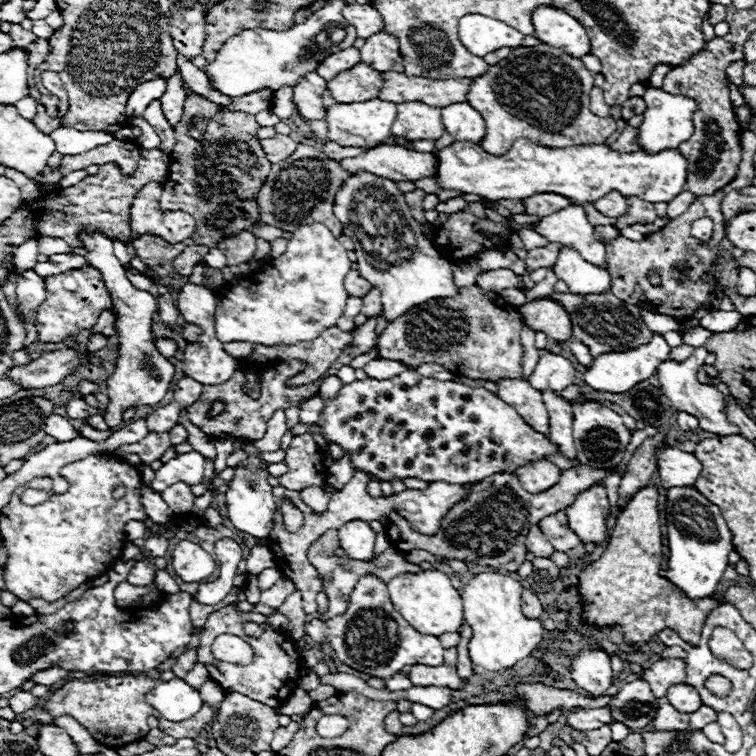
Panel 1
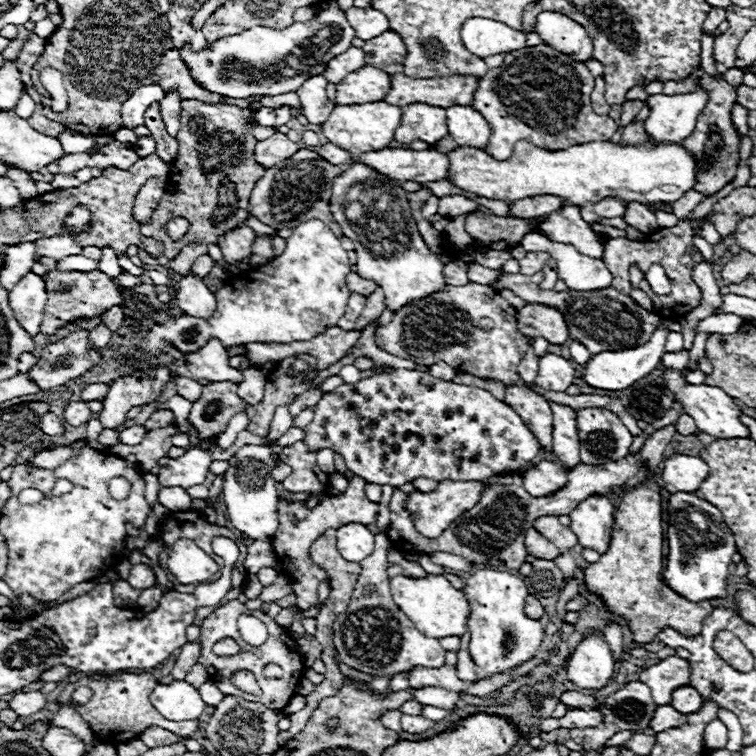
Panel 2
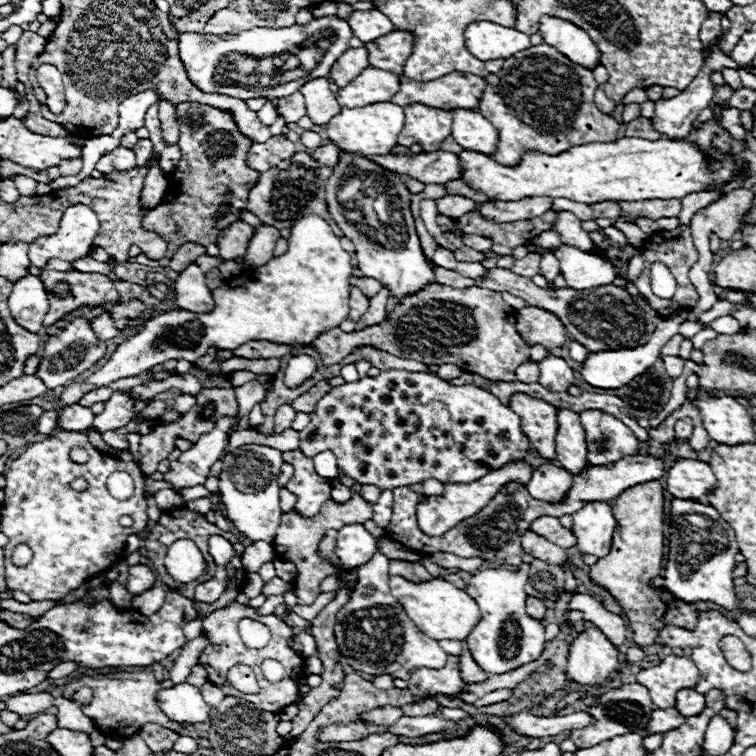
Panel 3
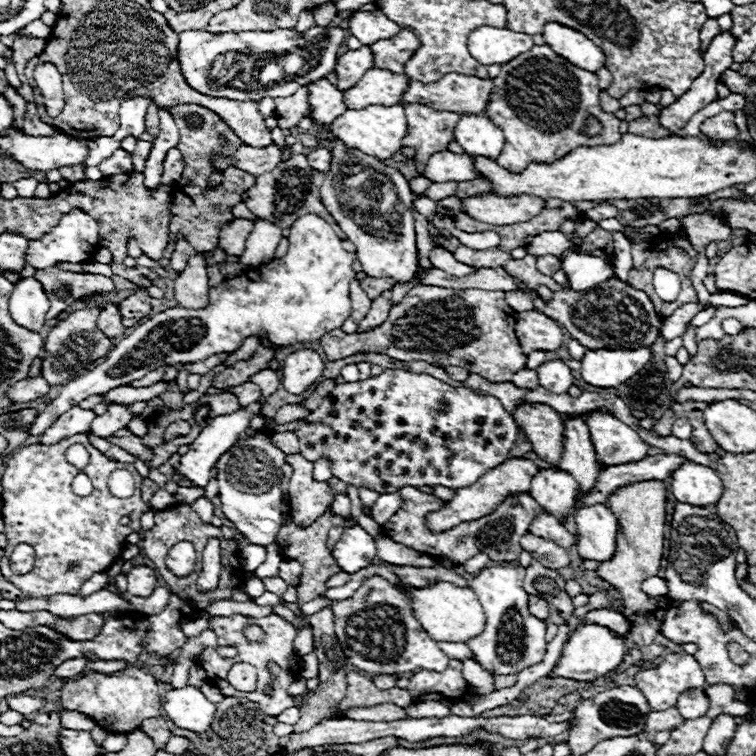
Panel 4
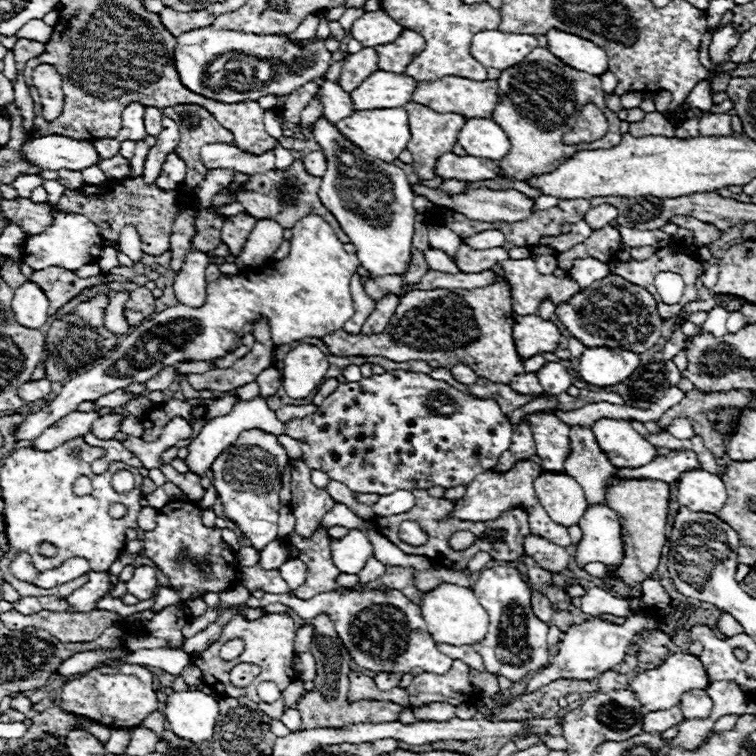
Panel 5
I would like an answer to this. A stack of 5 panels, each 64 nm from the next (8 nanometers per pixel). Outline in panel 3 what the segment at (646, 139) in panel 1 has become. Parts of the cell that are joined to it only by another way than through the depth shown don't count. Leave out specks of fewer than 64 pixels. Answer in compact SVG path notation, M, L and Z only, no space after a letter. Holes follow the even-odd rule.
M714 42L714 52L710 54L710 58L704 62L704 68L698 72L698 76L692 80L692 84L680 92L678 96L674 98L660 98L654 102L654 116L652 116L652 128L662 134L664 138L670 138L670 140L684 140L690 132L692 132L692 124L696 120L696 116L712 102L712 96L714 96L714 88L712 88L712 80L710 80L710 72L712 70L724 70L724 68L738 68L738 64L724 56L716 42Z

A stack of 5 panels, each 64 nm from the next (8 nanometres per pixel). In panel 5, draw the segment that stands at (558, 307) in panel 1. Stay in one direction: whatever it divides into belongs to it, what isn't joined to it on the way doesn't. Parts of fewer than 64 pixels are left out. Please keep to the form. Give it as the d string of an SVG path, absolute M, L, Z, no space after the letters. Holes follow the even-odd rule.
M538 314L514 316L512 334L516 340L516 350L524 356L524 360L534 354L552 352L560 344L560 330L556 324L542 320Z

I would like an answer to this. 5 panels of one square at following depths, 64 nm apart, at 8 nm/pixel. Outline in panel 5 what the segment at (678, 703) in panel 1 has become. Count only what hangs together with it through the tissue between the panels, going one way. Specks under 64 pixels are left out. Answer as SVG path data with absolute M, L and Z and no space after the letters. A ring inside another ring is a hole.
M692 690L680 698L680 708L686 720L698 720L710 716L712 700L708 698L706 690Z

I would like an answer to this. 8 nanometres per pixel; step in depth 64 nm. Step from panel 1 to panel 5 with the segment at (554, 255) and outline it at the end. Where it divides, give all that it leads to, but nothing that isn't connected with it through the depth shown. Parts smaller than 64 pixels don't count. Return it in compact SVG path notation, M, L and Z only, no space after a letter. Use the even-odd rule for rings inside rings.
M532 258L524 260L504 260L502 268L506 272L506 278L512 284L512 310L514 314L532 314L538 312L538 306L548 292L552 296L554 304L560 304L568 300L572 294L580 292L578 284L566 278L556 276L544 276L534 268Z

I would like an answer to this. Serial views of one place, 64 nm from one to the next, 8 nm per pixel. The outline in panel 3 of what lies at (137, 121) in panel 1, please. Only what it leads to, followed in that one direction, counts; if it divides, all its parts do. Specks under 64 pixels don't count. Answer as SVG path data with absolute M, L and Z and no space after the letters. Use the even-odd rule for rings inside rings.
M140 138L134 146L134 152L136 152L138 164L146 164L152 158L152 142L148 138Z

